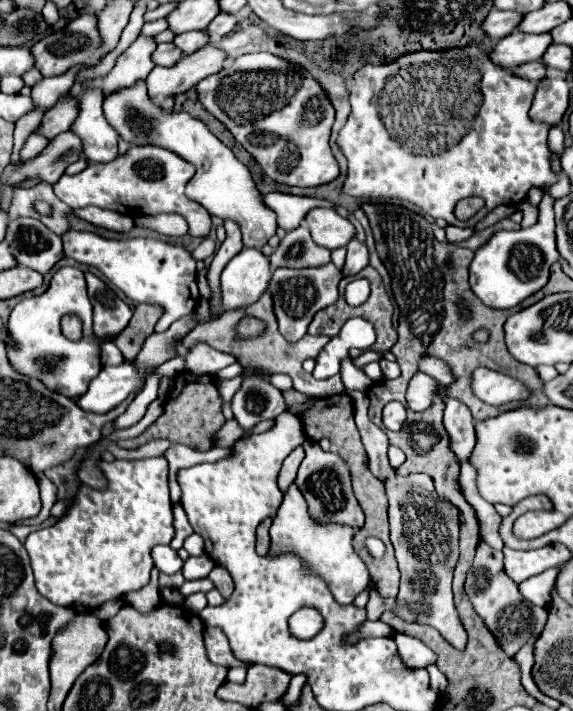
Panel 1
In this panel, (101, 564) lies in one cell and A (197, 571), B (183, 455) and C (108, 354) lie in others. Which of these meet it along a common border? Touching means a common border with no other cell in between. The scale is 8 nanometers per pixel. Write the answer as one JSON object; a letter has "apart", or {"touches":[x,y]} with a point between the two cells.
{"A":"apart","B":{"touches":[168,478]},"C":"apart"}

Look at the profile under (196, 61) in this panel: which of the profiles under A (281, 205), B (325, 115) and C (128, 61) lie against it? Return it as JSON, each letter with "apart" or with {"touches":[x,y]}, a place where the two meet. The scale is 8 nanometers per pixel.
{"A":"apart","B":{"touches":[213,73]},"C":{"touches":[149,72]}}

